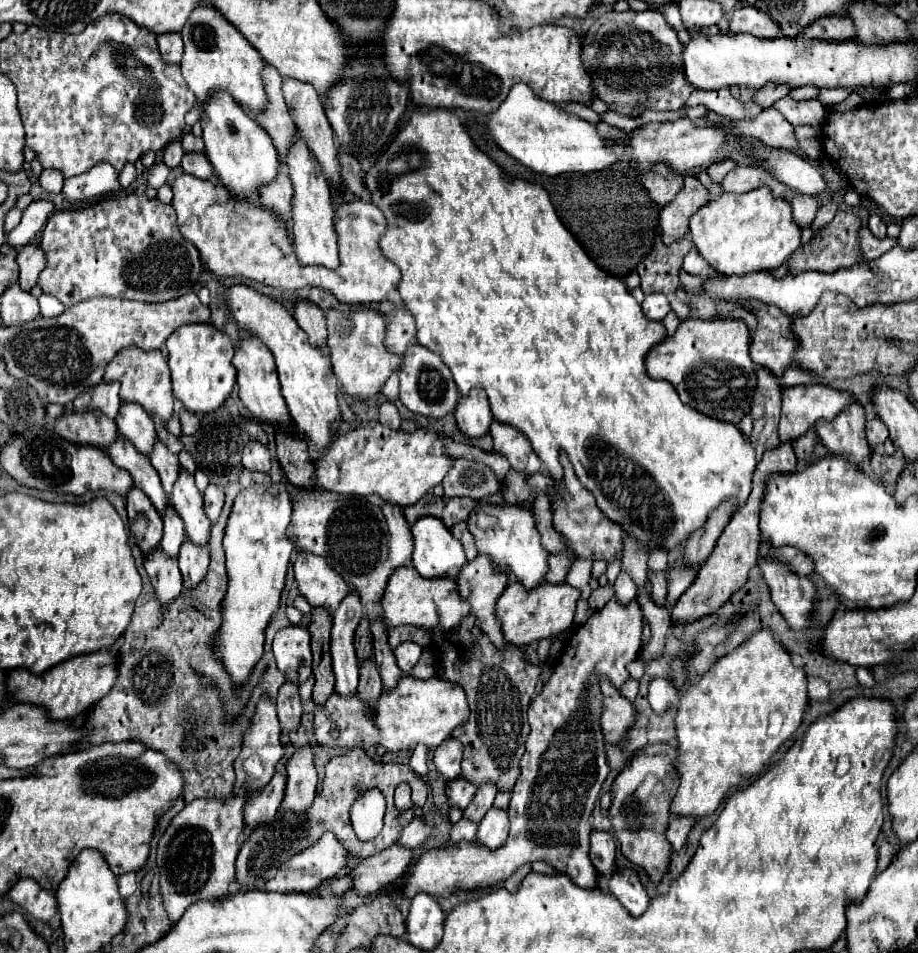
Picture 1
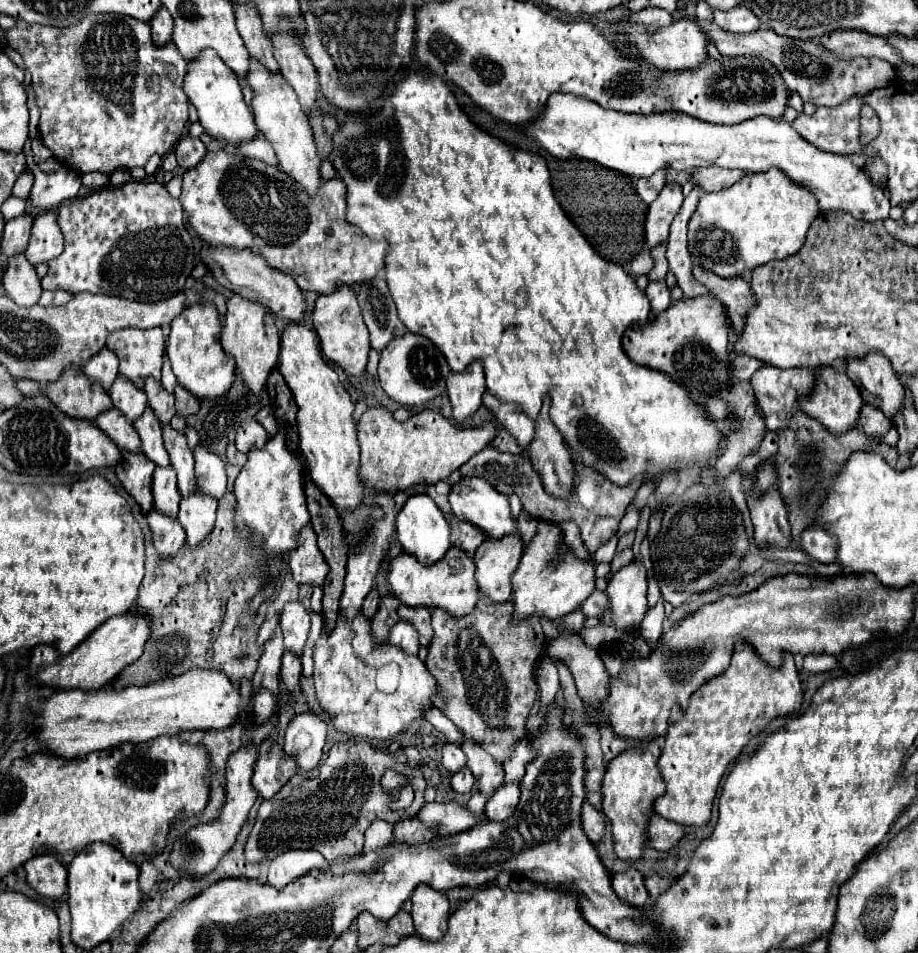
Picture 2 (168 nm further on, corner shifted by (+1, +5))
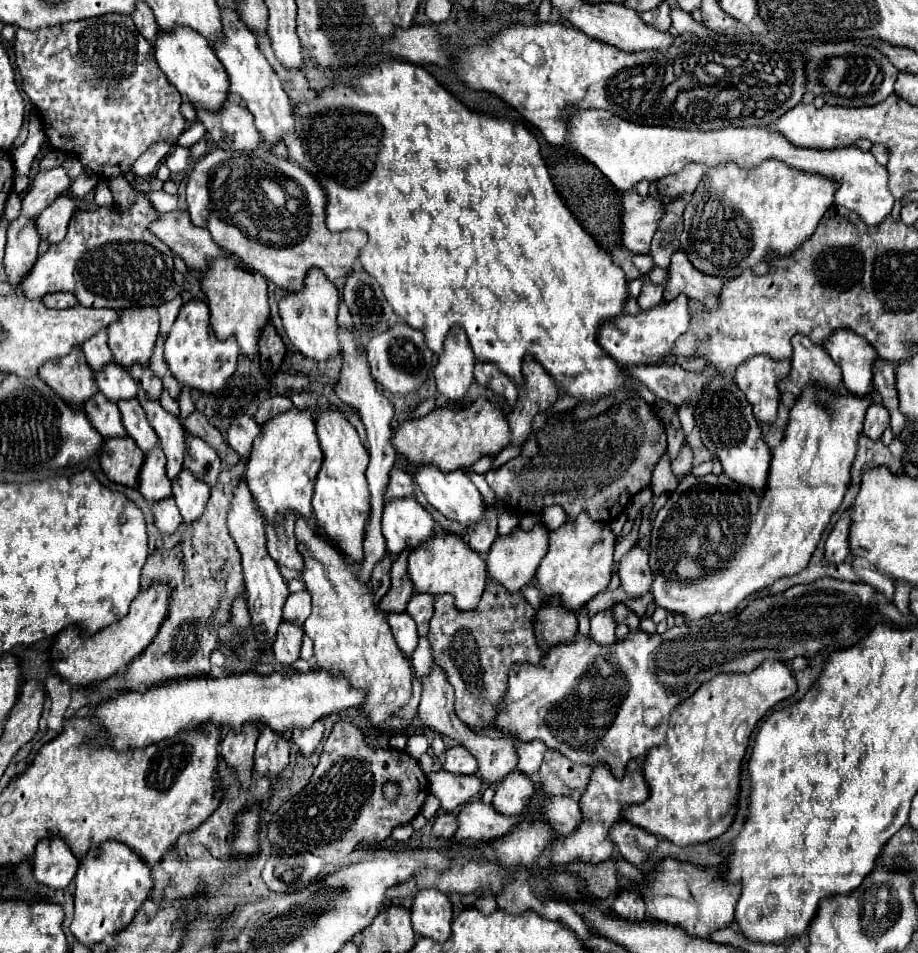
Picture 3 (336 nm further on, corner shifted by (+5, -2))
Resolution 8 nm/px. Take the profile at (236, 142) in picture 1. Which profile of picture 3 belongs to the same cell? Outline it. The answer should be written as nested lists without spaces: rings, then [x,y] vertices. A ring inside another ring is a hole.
[[[176,26],[174,30],[158,30],[158,38],[154,42],[154,56],[158,66],[164,70],[168,80],[176,86],[180,94],[184,94],[194,106],[218,110],[228,98],[228,76],[220,60],[216,58],[214,48],[208,44],[204,36],[200,36],[190,26]]]

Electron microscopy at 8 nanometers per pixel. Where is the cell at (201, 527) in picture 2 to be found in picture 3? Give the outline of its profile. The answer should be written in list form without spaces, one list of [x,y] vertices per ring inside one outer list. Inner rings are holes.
[[[182,468],[176,480],[172,480],[172,494],[176,498],[176,506],[180,508],[184,524],[190,524],[192,520],[198,520],[204,512],[210,496],[210,486],[192,476],[188,468]]]

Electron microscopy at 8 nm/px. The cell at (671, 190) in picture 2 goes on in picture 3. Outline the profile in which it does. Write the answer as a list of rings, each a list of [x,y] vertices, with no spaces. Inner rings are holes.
[[[630,188],[628,192],[622,192],[622,216],[620,216],[620,230],[622,230],[622,246],[628,248],[630,252],[634,254],[648,254],[648,248],[650,248],[650,240],[658,228],[658,220],[660,216],[664,214],[662,212],[662,202],[652,198],[652,196],[646,196],[646,198],[640,198],[640,194]]]

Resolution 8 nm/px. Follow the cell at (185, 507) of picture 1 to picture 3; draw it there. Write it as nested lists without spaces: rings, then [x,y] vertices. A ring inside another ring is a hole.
[[[138,390],[138,400],[142,404],[142,408],[146,410],[148,422],[152,424],[152,428],[156,430],[164,454],[166,454],[166,472],[170,476],[170,480],[174,480],[178,476],[178,472],[182,470],[182,462],[184,462],[184,436],[186,430],[182,428],[180,420],[176,416],[172,416],[170,412],[166,412],[158,400],[152,400],[148,394],[144,394],[144,390]]]

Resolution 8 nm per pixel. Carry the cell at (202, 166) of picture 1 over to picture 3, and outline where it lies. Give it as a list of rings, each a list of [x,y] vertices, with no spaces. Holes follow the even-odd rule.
[[[174,146],[174,148],[172,148],[172,152],[166,156],[164,164],[170,168],[170,172],[172,172],[172,174],[176,174],[176,172],[186,170],[188,160],[190,160],[190,152],[188,152],[188,148]]]

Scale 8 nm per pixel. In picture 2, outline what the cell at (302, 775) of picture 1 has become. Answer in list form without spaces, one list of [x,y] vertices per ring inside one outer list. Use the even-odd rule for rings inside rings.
[[[314,713],[296,715],[284,733],[284,751],[296,761],[296,767],[304,773],[312,771],[326,741],[326,723]]]

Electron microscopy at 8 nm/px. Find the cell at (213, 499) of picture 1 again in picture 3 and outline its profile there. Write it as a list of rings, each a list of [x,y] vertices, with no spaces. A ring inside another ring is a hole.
[[[186,434],[184,466],[192,470],[196,476],[200,476],[200,480],[204,480],[208,486],[212,486],[220,472],[220,456],[202,438]]]

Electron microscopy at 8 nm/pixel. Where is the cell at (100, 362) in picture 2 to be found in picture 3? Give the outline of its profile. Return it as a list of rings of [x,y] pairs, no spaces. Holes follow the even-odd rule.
[[[104,328],[104,330],[96,332],[94,336],[90,336],[82,344],[84,356],[86,356],[92,370],[100,370],[100,368],[104,368],[104,364],[108,364],[112,360],[112,352],[110,352],[110,348],[106,344],[106,336],[108,336],[108,332]]]

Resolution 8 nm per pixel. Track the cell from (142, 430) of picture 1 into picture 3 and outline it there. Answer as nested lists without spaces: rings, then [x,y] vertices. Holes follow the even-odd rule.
[[[114,360],[106,364],[106,368],[102,368],[100,372],[94,372],[94,378],[104,396],[114,402],[134,398],[138,392],[138,386],[132,380],[130,372],[126,368],[120,368],[120,364],[116,364]]]

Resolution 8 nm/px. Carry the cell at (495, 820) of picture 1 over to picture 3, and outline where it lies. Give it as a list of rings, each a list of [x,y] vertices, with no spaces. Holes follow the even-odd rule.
[[[514,770],[498,784],[492,804],[500,814],[506,816],[522,814],[528,808],[530,798],[534,796],[534,788],[536,784],[530,780],[530,776],[520,770]]]

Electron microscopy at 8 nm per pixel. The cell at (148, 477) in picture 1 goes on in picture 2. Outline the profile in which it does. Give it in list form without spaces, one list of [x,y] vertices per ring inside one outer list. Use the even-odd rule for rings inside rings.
[[[112,409],[112,413],[104,413],[100,421],[96,421],[96,427],[102,429],[116,445],[120,451],[128,453],[142,453],[142,443],[132,425],[124,421],[124,415],[118,409]]]

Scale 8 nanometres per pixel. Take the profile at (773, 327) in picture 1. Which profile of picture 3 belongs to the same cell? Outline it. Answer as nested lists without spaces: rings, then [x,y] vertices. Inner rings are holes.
[[[676,250],[670,260],[668,280],[664,286],[664,300],[674,300],[678,294],[702,302],[706,308],[716,308],[722,280],[696,270],[684,250]]]

